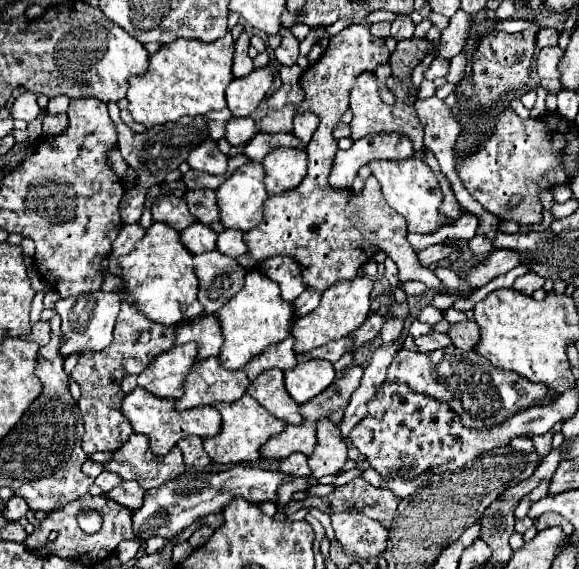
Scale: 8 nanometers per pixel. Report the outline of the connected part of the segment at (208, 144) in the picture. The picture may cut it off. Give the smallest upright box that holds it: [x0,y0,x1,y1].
[188,140,228,174]

